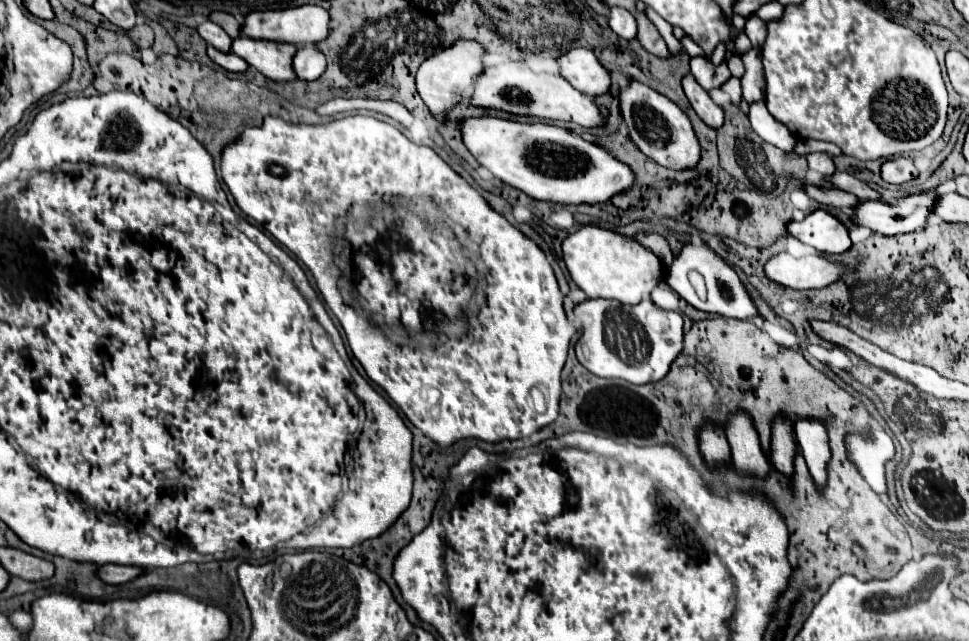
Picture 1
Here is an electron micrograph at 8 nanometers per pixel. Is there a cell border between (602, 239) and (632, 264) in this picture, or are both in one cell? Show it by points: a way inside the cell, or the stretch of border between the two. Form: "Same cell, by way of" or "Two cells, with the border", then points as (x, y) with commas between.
Same cell, by way of (621, 268)

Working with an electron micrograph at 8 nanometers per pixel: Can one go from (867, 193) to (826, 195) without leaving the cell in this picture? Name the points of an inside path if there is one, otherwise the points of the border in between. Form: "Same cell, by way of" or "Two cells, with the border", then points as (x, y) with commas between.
Two cells, with the border (833, 187), (849, 192), (850, 194), (857, 196), (858, 200), (861, 201)

